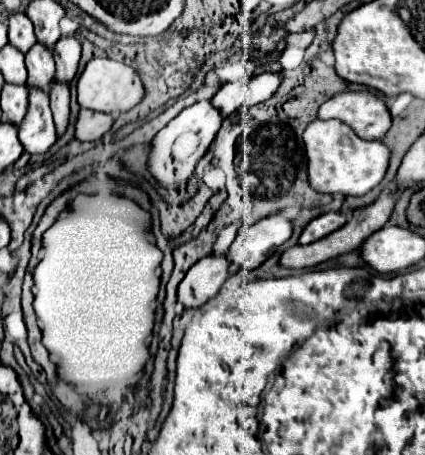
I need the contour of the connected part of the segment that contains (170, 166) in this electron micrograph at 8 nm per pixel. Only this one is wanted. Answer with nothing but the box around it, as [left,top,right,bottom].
[147,101,223,191]

